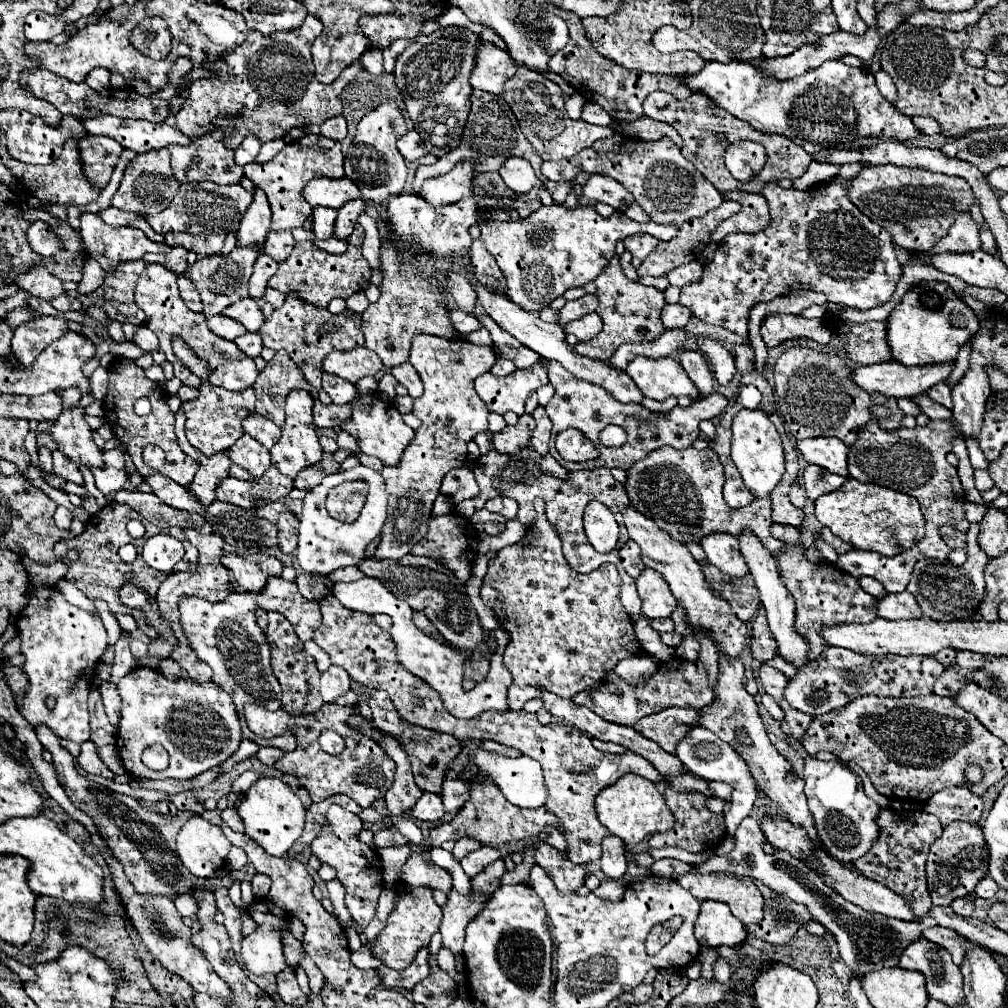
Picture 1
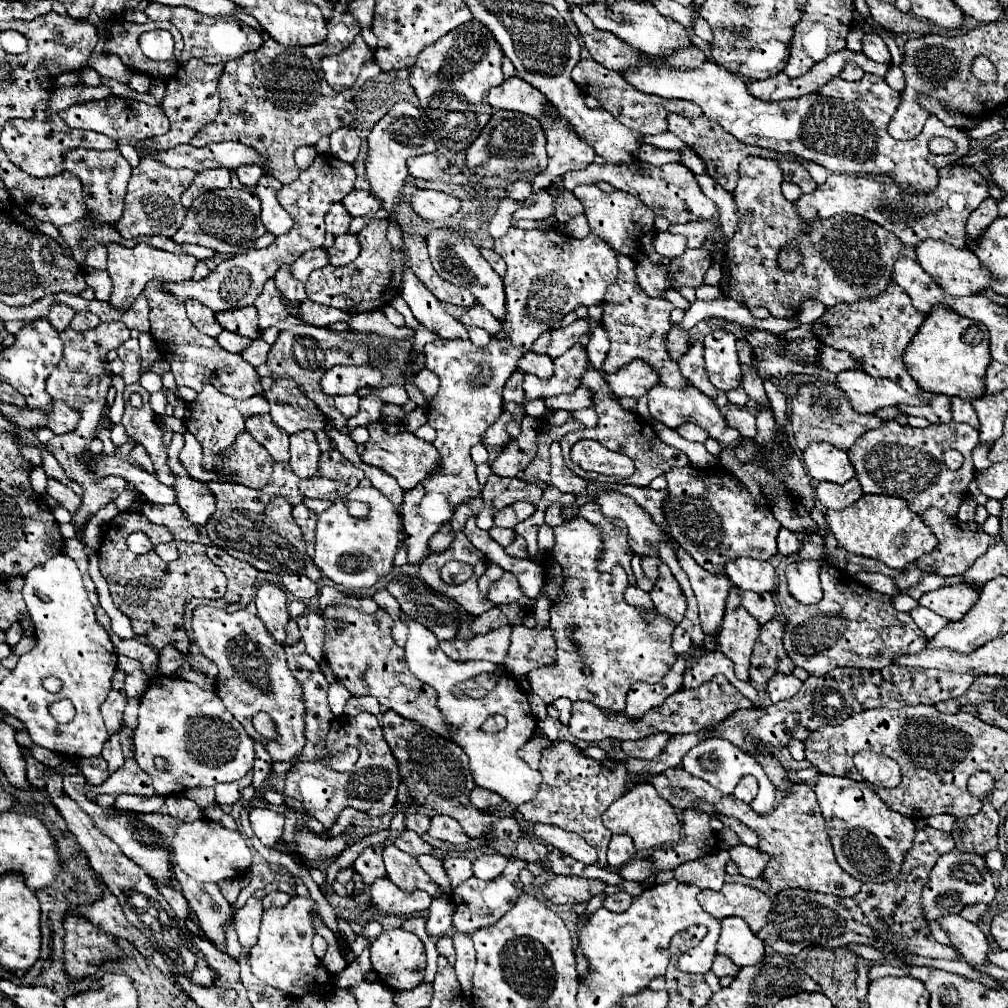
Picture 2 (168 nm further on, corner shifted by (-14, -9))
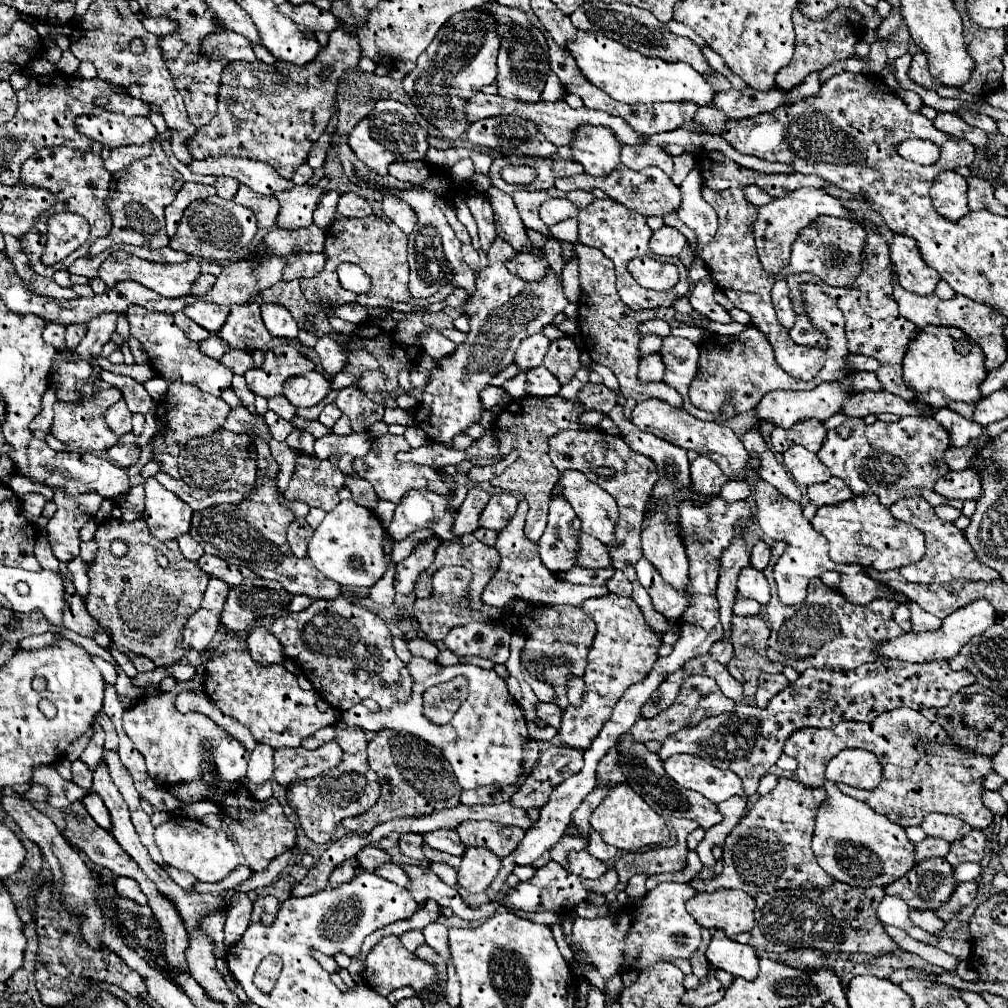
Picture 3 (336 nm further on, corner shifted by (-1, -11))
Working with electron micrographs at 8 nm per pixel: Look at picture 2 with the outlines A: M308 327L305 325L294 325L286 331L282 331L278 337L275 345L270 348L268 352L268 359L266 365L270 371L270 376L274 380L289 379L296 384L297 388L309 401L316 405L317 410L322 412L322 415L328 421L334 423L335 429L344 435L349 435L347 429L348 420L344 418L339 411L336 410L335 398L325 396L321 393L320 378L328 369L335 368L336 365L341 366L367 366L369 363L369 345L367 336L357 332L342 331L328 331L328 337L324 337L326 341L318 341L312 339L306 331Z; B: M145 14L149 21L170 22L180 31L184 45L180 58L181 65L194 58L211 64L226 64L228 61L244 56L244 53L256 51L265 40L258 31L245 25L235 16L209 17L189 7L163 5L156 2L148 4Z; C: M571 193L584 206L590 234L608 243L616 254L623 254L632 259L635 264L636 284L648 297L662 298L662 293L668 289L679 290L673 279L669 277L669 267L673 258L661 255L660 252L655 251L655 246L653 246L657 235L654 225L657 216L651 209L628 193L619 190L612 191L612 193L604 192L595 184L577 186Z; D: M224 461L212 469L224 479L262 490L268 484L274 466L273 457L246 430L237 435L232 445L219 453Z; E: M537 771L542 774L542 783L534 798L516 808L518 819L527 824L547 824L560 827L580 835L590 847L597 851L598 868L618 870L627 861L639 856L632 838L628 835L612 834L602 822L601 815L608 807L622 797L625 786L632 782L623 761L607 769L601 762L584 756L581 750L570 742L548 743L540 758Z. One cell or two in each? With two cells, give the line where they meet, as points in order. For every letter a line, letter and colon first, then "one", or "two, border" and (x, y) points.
A: one
B: one
C: one
D: one
E: two, border (613, 834), (606, 848), (606, 862), (609, 867)

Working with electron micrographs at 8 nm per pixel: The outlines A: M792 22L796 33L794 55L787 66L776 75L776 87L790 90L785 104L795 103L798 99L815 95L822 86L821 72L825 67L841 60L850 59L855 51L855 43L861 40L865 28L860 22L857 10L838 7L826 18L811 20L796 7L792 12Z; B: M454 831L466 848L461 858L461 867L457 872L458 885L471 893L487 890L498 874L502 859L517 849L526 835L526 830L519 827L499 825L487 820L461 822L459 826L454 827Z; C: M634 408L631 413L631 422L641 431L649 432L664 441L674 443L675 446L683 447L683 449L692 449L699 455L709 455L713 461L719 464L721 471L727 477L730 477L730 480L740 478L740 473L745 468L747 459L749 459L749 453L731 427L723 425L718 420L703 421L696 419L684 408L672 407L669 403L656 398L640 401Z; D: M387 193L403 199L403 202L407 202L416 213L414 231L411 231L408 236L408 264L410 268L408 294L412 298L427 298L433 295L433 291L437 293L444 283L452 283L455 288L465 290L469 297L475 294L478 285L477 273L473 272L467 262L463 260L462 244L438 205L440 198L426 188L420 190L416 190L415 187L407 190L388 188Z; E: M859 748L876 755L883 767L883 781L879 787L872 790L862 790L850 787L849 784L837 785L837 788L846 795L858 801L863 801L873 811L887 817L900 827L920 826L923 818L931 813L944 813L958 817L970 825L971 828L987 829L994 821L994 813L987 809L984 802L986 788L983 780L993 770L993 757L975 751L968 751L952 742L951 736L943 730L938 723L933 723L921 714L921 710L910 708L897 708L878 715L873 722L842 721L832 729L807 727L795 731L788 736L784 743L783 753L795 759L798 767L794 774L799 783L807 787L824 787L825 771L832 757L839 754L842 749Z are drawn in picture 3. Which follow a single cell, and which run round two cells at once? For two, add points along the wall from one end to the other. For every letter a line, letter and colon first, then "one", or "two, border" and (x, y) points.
A: two, border (819, 71), (813, 70), (790, 90)
B: two, border (466, 848), (471, 846), (485, 847), (501, 859)
C: one
D: one
E: one

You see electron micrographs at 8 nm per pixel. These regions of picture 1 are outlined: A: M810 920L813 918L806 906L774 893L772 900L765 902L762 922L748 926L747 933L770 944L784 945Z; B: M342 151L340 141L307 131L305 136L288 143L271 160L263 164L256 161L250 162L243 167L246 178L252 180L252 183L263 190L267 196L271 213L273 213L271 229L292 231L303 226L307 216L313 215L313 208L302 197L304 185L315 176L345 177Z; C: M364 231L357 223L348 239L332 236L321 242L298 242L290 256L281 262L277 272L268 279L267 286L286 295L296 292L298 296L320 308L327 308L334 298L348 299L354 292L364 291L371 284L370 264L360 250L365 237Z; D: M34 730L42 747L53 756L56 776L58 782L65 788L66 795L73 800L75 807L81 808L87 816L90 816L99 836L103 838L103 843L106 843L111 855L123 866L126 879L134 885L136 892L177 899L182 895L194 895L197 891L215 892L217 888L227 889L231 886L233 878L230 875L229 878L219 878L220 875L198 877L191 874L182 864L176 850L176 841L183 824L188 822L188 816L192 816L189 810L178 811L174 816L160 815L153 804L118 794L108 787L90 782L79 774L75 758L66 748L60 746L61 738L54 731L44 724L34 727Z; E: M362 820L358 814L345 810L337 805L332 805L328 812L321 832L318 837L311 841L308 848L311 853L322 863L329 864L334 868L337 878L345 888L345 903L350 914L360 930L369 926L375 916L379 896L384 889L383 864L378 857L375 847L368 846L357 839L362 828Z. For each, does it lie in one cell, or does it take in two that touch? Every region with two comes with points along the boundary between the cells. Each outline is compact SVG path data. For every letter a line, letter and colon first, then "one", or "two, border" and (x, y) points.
A: one
B: one
C: two, border (347, 239), (347, 249), (339, 254), (321, 249), (316, 244), (317, 242)
D: one
E: one

